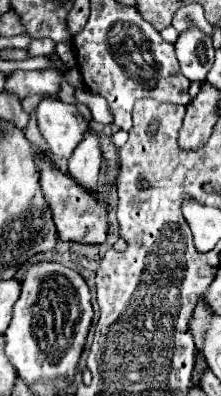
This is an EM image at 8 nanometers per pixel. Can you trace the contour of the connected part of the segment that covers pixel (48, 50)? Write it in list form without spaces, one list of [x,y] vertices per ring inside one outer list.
[[[39,38],[39,40],[33,40],[31,46],[29,46],[29,54],[31,56],[49,56],[49,54],[55,54],[55,42],[51,38]]]

